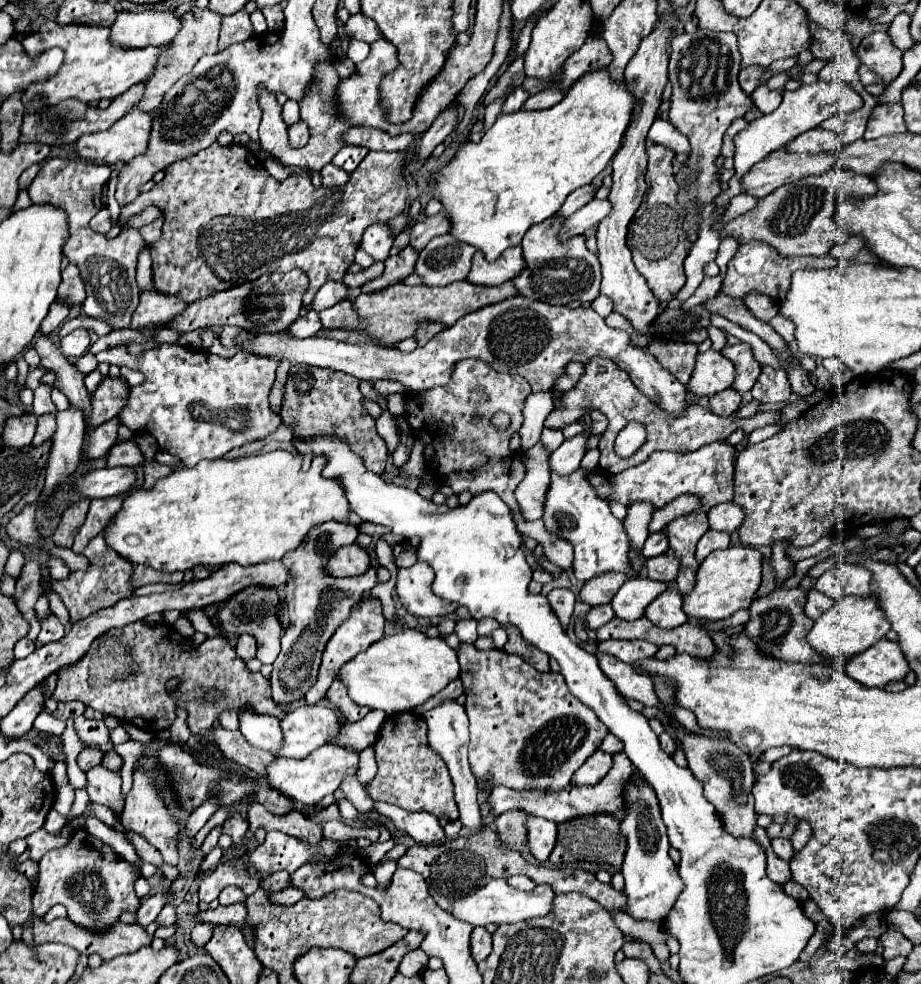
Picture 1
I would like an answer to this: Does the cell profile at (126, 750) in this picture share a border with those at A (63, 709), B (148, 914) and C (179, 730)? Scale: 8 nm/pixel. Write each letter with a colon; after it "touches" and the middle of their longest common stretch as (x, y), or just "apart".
A: apart
B: apart
C: apart

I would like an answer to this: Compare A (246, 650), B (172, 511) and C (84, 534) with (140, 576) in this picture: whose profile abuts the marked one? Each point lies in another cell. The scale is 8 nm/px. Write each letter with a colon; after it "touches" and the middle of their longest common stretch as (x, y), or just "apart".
A: apart
B: touches (156, 568)
C: apart

